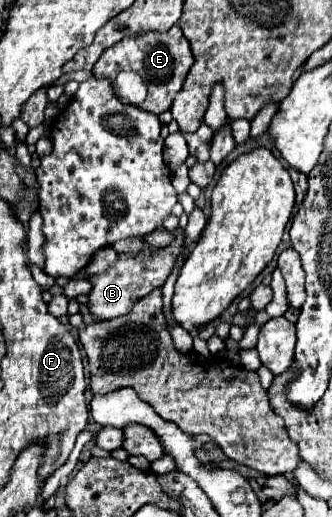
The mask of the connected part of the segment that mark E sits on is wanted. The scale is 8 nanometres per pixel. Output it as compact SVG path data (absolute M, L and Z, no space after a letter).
M174 25L172 29L168 29L164 33L148 31L148 33L132 35L132 37L118 41L116 45L108 47L106 53L100 55L92 73L98 79L102 77L102 79L110 79L110 81L114 81L118 71L140 73L148 85L148 97L142 103L138 103L138 107L144 111L150 111L154 115L160 115L162 111L170 109L170 101L174 99L174 93L178 93L178 89L182 87L182 81L184 81L186 73L190 71L192 63L194 63L194 59L192 59L190 43L184 37L182 29L178 25Z

